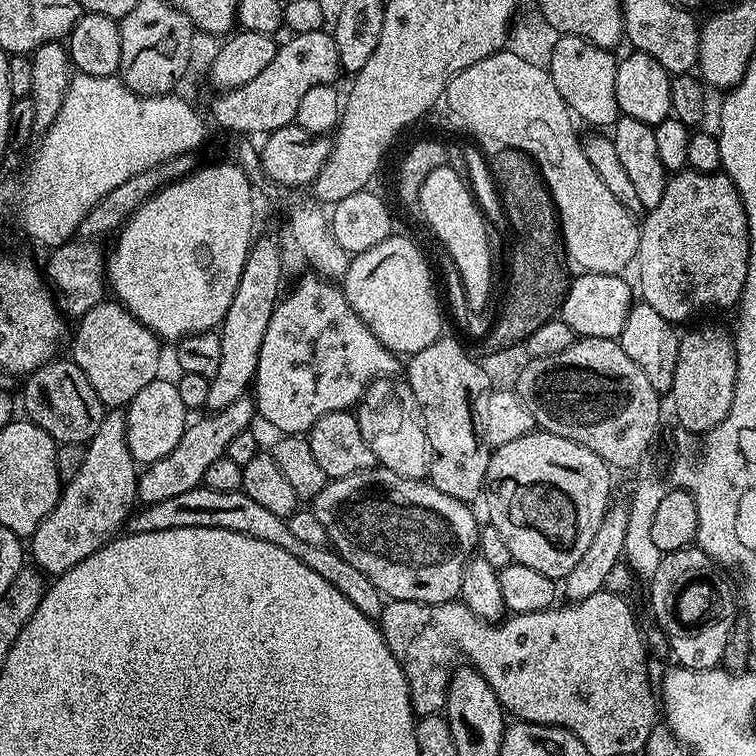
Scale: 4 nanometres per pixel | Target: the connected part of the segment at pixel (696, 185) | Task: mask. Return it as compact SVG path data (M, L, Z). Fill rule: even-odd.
M685 170L669 175L658 206L647 209L640 224L634 268L640 271L638 292L644 295L641 296L643 303L654 306L654 310L658 310L658 314L662 314L662 318L669 320L673 326L680 326L683 320L707 308L735 309L746 286L748 219L742 198L731 178L725 176L723 171L702 174Z

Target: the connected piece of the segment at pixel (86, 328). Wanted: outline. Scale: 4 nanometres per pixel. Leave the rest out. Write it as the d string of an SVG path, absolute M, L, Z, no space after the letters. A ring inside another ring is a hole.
M102 302L98 306L94 306L90 310L86 310L86 314L79 317L76 328L76 337L72 340L72 352L70 358L82 370L82 374L86 374L90 386L94 386L94 394L98 394L98 398L103 402L105 409L120 410L128 405L134 398L134 394L138 394L138 390L142 390L142 386L150 386L152 380L157 379L160 368L160 347L162 341L146 326L142 326L142 322L138 322L138 318L134 318L134 314L130 314L124 309L123 304L119 302Z

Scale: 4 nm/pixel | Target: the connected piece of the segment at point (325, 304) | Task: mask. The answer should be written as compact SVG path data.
M319 274L304 276L292 289L281 295L270 326L266 326L266 338L262 338L262 350L258 354L258 370L254 381L254 403L259 419L265 420L280 434L306 434L322 418L322 414L334 414L355 409L364 397L364 391L373 380L382 376L395 377L402 364L397 353L374 338L370 326L358 318L358 314L344 297L344 289Z

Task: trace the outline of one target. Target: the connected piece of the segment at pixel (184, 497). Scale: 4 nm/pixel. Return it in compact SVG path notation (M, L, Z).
M198 487L194 490L186 490L186 494L178 494L175 498L166 498L166 502L154 502L145 504L139 510L133 511L128 517L126 525L129 533L133 532L157 532L158 530L178 530L179 528L221 528L222 530L234 530L238 534L246 534L250 538L258 538L258 542L270 542L270 546L282 546L294 558L298 558L306 566L310 566L334 590L346 594L362 614L366 614L372 620L379 621L386 600L381 596L379 590L362 574L362 570L357 570L355 566L350 566L346 558L339 556L335 548L331 546L310 546L306 542L301 542L290 534L290 526L285 517L273 514L266 510L259 502L254 502L241 490L231 492L230 490L210 490L206 487Z

